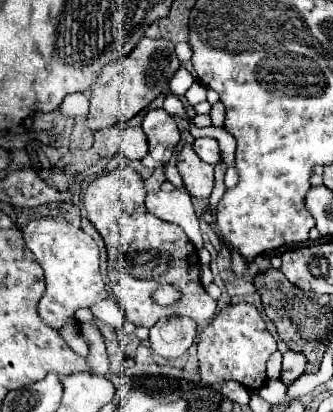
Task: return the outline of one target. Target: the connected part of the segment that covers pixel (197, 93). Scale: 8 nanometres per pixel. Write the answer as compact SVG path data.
M194 82L184 96L186 96L186 100L188 100L190 106L196 106L198 102L204 102L206 100L206 86L200 84L200 82Z

